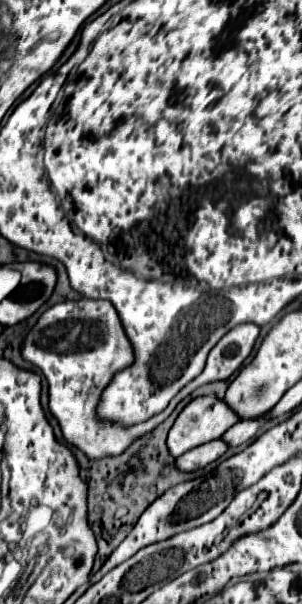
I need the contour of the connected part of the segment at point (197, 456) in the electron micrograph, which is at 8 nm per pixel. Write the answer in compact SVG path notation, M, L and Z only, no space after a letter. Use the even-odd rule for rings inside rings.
M222 439L204 443L202 447L196 447L194 451L188 451L188 453L180 455L180 457L176 459L176 469L178 469L178 471L196 471L196 469L202 469L202 467L206 467L208 463L216 461L218 457L222 457L226 449L228 449L228 447L222 443Z

